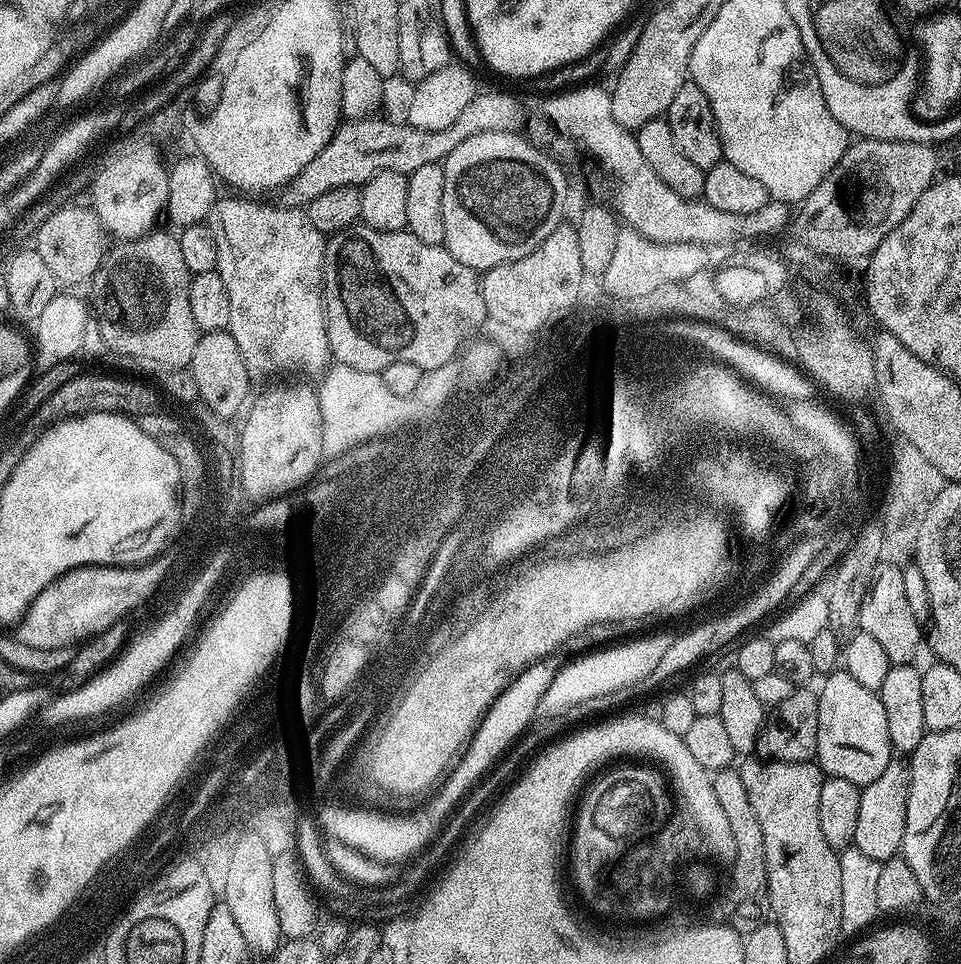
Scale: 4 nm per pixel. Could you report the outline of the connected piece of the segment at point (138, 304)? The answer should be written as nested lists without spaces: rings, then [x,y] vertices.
[[[153,230],[136,240],[117,243],[117,248],[116,245],[109,247],[104,261],[90,281],[90,312],[109,353],[117,352],[120,356],[153,364],[157,370],[187,369],[194,358],[194,346],[198,346],[202,335],[190,311],[190,282],[193,275],[186,270],[179,239],[171,231],[160,231]]]

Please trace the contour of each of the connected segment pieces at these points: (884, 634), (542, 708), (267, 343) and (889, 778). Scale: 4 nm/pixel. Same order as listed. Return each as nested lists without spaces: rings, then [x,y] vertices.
[[[881,562],[874,570],[860,610],[860,631],[870,634],[886,649],[886,658],[890,658],[892,665],[913,663],[920,652],[920,644],[922,648],[922,621],[914,618],[914,610],[910,610],[903,573],[904,569],[899,563]]]
[[[662,630],[657,636],[632,640],[629,644],[620,642],[616,644],[617,648],[604,648],[601,652],[589,651],[584,654],[589,656],[570,661],[560,673],[557,671],[553,675],[550,686],[546,686],[546,694],[542,694],[536,707],[536,716],[564,716],[574,706],[578,706],[578,702],[586,702],[586,698],[598,698],[602,694],[610,694],[610,690],[631,689],[638,682],[642,682],[642,678],[646,678],[646,674],[650,674],[654,666],[658,666],[662,654],[666,654],[668,649],[668,635],[667,631]]]
[[[224,198],[217,199],[216,205],[210,210],[208,219],[206,221],[210,234],[214,234],[214,246],[218,246],[218,262],[216,263],[216,273],[222,278],[222,283],[226,285],[226,295],[230,298],[230,322],[228,323],[227,332],[234,338],[234,342],[238,342],[238,350],[242,350],[242,358],[246,362],[249,373],[256,374],[256,372],[276,372],[279,368],[292,368],[295,364],[302,364],[308,368],[316,368],[327,365],[330,360],[330,353],[328,351],[328,323],[324,320],[324,246],[326,243],[325,233],[320,232],[314,226],[314,222],[310,222],[307,211],[303,207],[286,208],[283,206],[276,206],[274,208],[270,204],[255,204],[255,199],[240,198],[244,200],[224,200]]]
[[[893,762],[874,778],[874,782],[863,785],[858,806],[858,826],[854,829],[854,845],[868,858],[883,862],[891,860],[902,849],[902,838],[906,830],[906,802],[908,801],[907,763]]]

